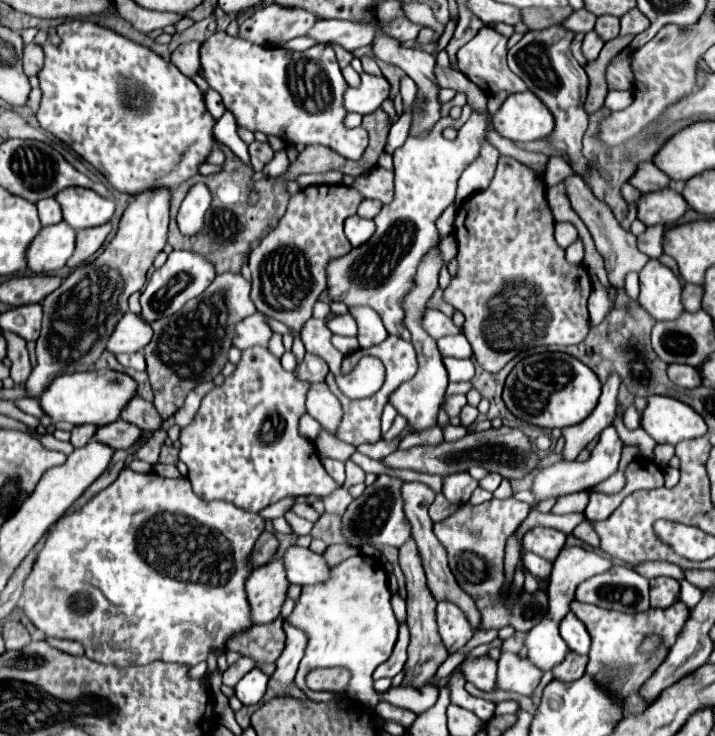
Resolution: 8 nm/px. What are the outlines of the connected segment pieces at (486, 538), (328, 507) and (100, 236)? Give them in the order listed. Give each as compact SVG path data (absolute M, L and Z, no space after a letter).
M515 498L509 500L489 500L483 504L463 504L451 516L441 522L433 524L435 536L447 550L449 568L457 580L457 584L475 600L481 612L481 628L479 630L499 630L505 626L513 626L515 630L531 630L535 624L541 622L547 608L547 594L541 590L525 592L521 590L511 600L511 584L505 586L505 570L503 570L503 556L507 538L519 528L519 524L527 518L531 506L519 502Z
M342 486L322 501L326 512L342 516L349 504L353 502L353 496Z
M103 224L103 226L79 230L77 232L77 240L75 240L75 252L69 258L67 266L69 268L77 268L87 258L91 258L103 246L103 242L105 242L105 238L107 238L109 232L111 232L111 224Z

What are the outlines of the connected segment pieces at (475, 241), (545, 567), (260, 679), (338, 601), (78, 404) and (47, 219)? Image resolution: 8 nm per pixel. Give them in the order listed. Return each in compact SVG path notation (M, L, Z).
M509 156L499 158L499 166L489 188L469 196L457 210L455 238L459 244L459 274L445 288L443 296L453 308L463 312L463 334L473 348L477 364L487 372L499 372L511 358L527 348L579 344L589 334L589 272L585 264L581 272L581 266L565 260L565 250L557 246L553 228L555 218L545 196L543 174Z
M525 552L523 566L539 580L547 580L551 574L551 564L547 560L541 560L541 556L533 556L531 552Z
M253 668L235 686L235 696L241 700L241 704L259 704L265 694L267 680L269 680L269 676L265 676L259 668Z
M363 554L347 558L331 568L331 580L325 584L305 586L295 610L289 616L289 624L297 624L309 636L307 652L299 664L295 684L315 702L327 702L333 698L329 692L309 690L305 676L315 668L343 666L351 670L351 684L347 698L357 700L365 708L375 708L377 702L391 698L391 692L377 694L373 690L373 670L383 664L397 642L397 620L391 610L391 592L387 586L385 568Z
M91 370L91 372L75 372L75 374L63 374L57 376L51 386L41 394L39 402L45 414L55 422L71 422L75 426L81 424L95 424L105 426L119 418L123 408L129 404L129 400L137 392L137 382L115 370Z
M55 198L37 202L37 210L39 210L39 220L43 226L51 226L51 224L57 224L63 220L61 218L61 206L57 204Z

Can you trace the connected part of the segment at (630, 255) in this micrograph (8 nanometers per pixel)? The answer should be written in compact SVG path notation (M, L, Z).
M569 176L569 178L565 178L565 184L567 184L567 196L571 200L573 210L577 212L577 216L589 228L589 232L593 236L593 242L595 242L595 248L603 256L611 288L621 290L625 286L625 276L629 272L639 272L649 258L643 252L637 250L637 238L631 232L627 232L627 230L621 228L621 224L615 220L615 216L609 210L609 206L593 196L591 188L581 180L581 176Z

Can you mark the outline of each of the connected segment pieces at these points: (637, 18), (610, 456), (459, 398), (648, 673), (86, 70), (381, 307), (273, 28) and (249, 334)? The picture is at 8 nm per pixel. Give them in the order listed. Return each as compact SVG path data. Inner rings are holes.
M633 8L633 10L629 10L623 18L621 18L621 36L625 36L625 34L639 34L639 32L643 32L643 30L647 30L649 28L649 18L647 16L643 16L641 12L639 12L639 8Z
M609 426L601 432L597 446L591 450L589 458L585 462L573 464L573 462L559 462L553 464L549 468L541 468L537 472L535 484L533 484L533 494L537 496L537 500L545 500L549 496L565 496L565 494L573 494L573 492L581 492L581 490L591 490L597 484L601 484L603 480L607 480L609 476L613 476L619 468L619 460L621 460L621 452L623 452L623 440L619 438L615 426Z
M463 394L445 396L445 400L443 400L443 410L447 412L449 418L453 418L453 416L459 416L459 412L461 412L461 408L463 408L465 404L467 404L467 400L465 400Z
M573 600L571 612L587 626L591 634L591 652L589 652L589 662L585 668L585 674L589 674L597 684L609 692L615 692L619 700L623 700L623 714L637 716L643 714L649 704L641 698L641 688L645 680L649 680L655 670L663 664L667 658L671 646L675 644L679 632L683 630L685 622L689 620L689 608L677 600L671 608L657 610L649 608L639 614L625 614L625 612L615 612L615 610L603 610L593 604L581 604ZM647 636L659 636L661 646L655 652L639 652L639 646L643 644Z
M73 20L73 22L67 22L67 24L61 24L57 28L57 34L61 38L61 44L59 46L53 46L51 42L47 42L43 46L45 50L45 66L41 68L39 72L39 82L41 82L41 90L43 90L43 98L41 98L41 106L39 106L39 112L37 112L37 120L41 124L43 130L51 132L53 136L57 136L59 140L63 140L65 144L69 144L79 156L83 156L93 168L97 168L107 180L109 184L119 190L119 192L125 192L129 196L137 196L141 192L149 192L149 190L155 190L155 188L177 188L181 182L185 182L187 178L195 176L199 172L199 166L207 160L207 156L211 154L213 146L215 146L215 138L213 138L213 126L215 126L215 118L209 114L209 110L205 108L205 102L203 102L203 92L197 88L197 84L187 78L175 64L171 62L165 62L159 54L151 52L149 48L141 46L141 44L135 44L107 28L101 28L101 26L95 26L91 22L81 22L81 20Z
M475 110L467 124L459 130L457 140L445 140L437 128L433 128L433 132L425 138L407 138L403 148L393 154L395 198L375 216L375 234L367 244L355 248L357 254L347 254L341 260L333 260L333 264L329 264L327 290L331 300L341 300L347 306L371 306L381 314L389 334L411 340L411 334L403 324L405 312L401 308L401 296L413 286L413 272L421 262L421 254L437 244L439 236L435 220L447 206L453 204L457 180L461 172L479 156L481 146L489 142L487 132L489 114ZM363 252L369 252L365 254L369 256L365 262Z
M267 4L239 26L239 38L265 48L279 48L291 38L307 36L317 20L303 8Z
M257 312L257 314L249 316L247 320L243 320L241 324L237 324L235 332L237 332L237 336L235 336L233 344L239 350L247 350L247 348L253 348L253 346L267 348L271 336L273 336L271 326L267 324L267 320L261 312Z

